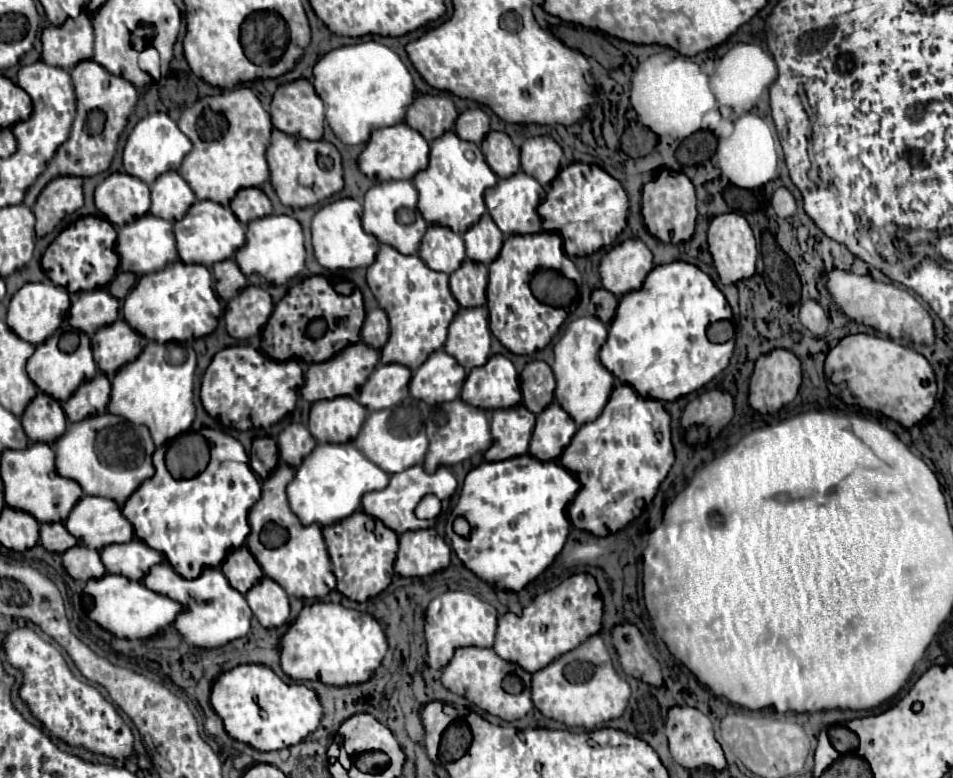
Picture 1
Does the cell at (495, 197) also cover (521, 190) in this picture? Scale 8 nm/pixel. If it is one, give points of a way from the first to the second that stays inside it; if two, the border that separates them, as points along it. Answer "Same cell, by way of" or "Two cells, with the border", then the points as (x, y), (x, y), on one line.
Same cell, by way of (507, 188)

